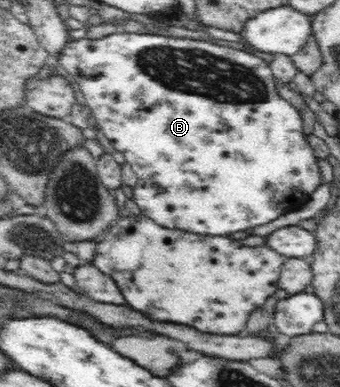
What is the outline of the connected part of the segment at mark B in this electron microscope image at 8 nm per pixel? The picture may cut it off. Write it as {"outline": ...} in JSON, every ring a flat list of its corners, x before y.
{"outline":[[112,33,101,39,78,39,68,41,58,51,53,60,62,66,76,81,80,93,84,95,86,107,90,107,99,129,104,133,116,150,124,154,125,161,137,175,137,184,133,187,133,200,142,214,158,225,170,229,181,229,202,235,224,236,236,231,246,231,250,227,264,225,276,217,288,213,305,201,306,197,320,185,320,171,316,165,314,149,306,141,302,129,301,114,288,101,278,94,274,83,274,74,265,60,230,47,214,45,208,41,192,41,180,37,151,35,144,33]]}

